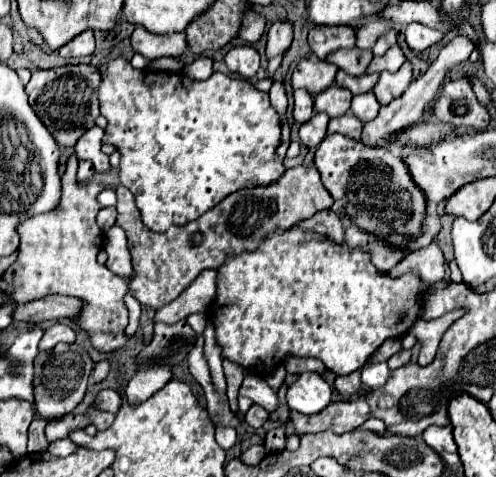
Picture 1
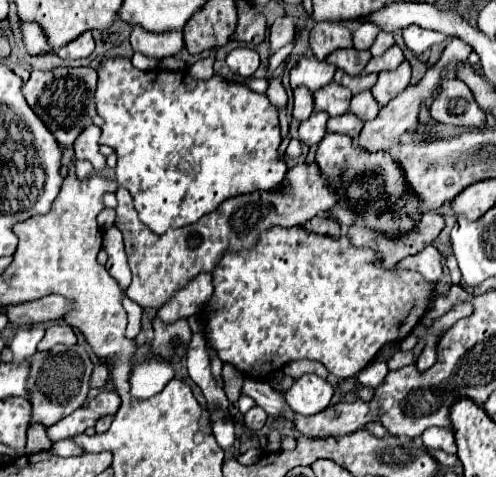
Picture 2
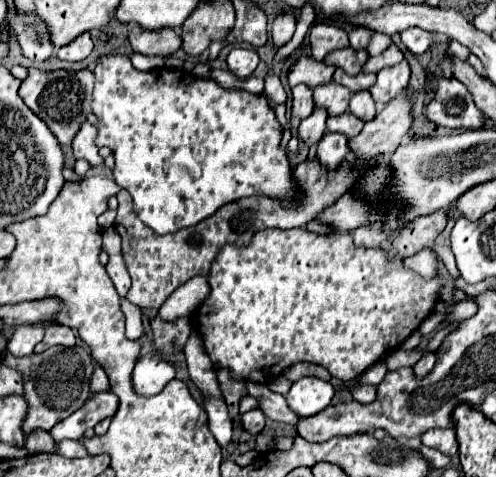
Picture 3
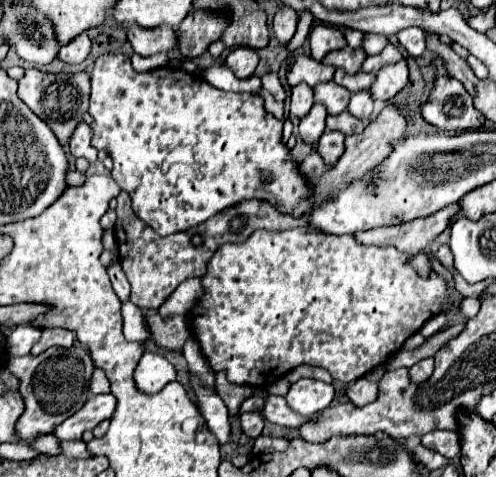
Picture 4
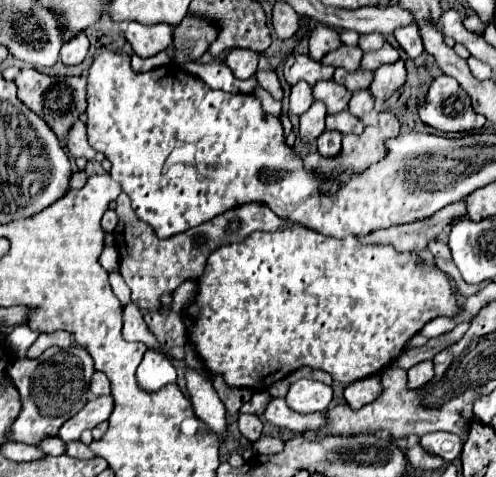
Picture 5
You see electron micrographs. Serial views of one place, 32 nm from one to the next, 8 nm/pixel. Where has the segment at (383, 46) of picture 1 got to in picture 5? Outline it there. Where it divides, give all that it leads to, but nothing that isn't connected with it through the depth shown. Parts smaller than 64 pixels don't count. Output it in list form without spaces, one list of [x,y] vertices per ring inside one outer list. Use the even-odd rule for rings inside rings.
[[[369,33],[369,34],[362,34],[360,36],[360,42],[358,42],[358,46],[362,48],[364,52],[373,52],[379,50],[386,40],[381,34]]]

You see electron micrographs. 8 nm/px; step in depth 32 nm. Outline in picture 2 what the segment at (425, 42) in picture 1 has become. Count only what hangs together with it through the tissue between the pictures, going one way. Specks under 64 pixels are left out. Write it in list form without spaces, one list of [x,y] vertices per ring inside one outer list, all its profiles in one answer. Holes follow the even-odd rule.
[[[410,26],[402,32],[404,44],[414,52],[414,54],[422,54],[424,50],[428,50],[430,46],[440,44],[448,38],[448,36],[433,30],[424,30],[418,26]]]

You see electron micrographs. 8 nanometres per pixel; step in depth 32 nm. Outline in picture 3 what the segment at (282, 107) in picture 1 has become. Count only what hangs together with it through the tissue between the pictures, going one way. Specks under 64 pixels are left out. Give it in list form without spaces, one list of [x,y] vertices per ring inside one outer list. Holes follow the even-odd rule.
[[[266,76],[264,78],[264,92],[276,102],[276,104],[284,104],[286,102],[286,92],[280,84],[280,78],[276,76]]]

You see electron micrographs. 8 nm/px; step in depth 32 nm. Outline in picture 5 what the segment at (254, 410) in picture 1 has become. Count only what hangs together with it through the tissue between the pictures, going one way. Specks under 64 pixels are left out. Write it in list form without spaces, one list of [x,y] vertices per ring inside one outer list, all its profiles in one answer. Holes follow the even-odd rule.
[[[240,414],[238,430],[246,440],[256,442],[260,438],[260,434],[262,434],[262,420],[258,416],[254,416],[254,414]]]

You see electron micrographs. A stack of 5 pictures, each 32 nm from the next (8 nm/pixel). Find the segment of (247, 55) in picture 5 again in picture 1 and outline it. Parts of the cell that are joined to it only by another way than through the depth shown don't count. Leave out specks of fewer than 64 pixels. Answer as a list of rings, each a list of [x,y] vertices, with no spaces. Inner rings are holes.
[[[236,46],[226,54],[226,66],[240,78],[254,78],[260,68],[260,56],[252,46]]]

